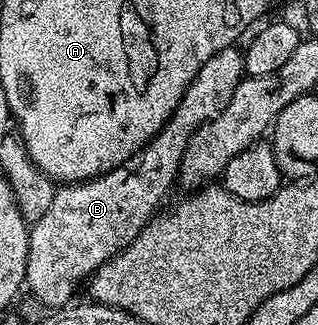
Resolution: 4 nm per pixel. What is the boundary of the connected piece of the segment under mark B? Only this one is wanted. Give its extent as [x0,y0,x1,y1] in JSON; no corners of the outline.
[25,45,245,308]

